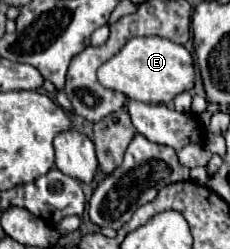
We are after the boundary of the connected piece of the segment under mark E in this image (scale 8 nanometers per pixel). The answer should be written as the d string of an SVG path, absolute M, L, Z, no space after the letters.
M134 37L118 55L98 67L98 81L112 91L126 95L140 103L170 103L174 95L192 89L194 85L194 59L182 47L162 37Z

